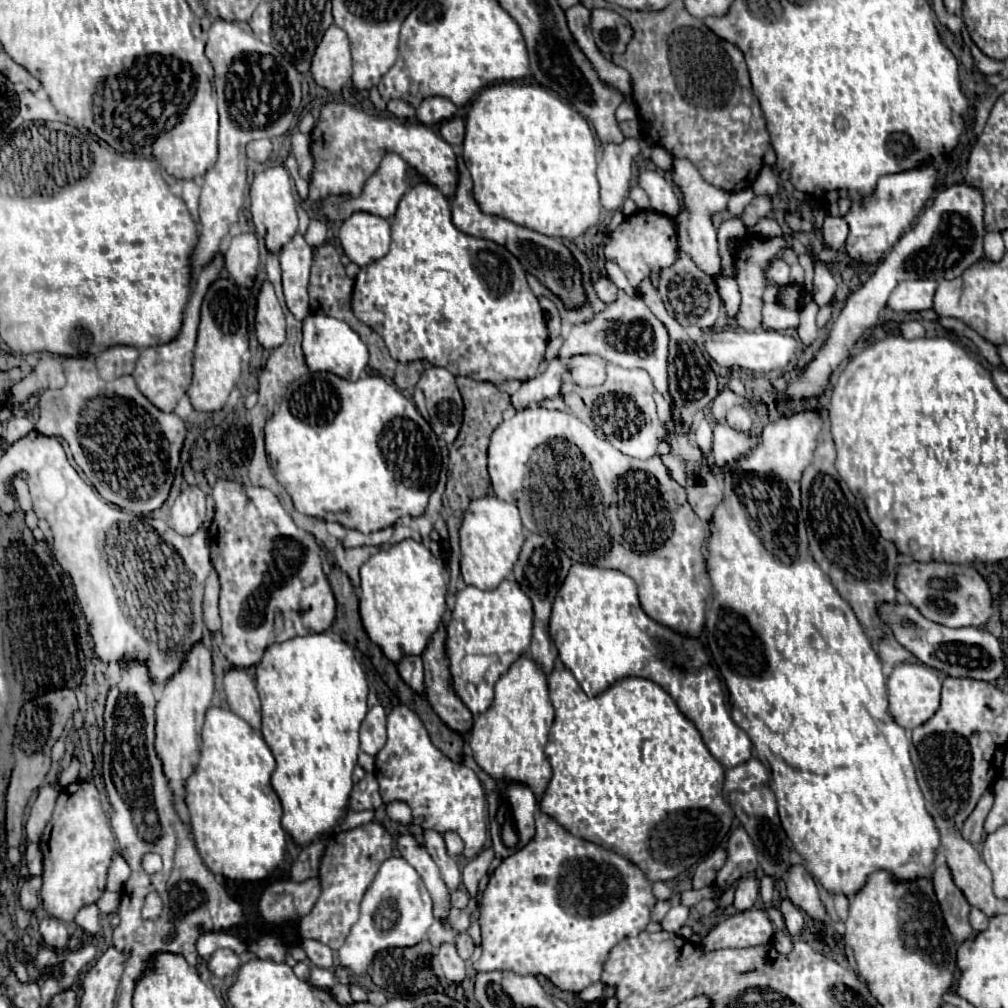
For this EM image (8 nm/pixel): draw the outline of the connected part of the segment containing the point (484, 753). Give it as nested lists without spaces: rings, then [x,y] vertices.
[[[521,656],[497,680],[495,700],[491,708],[479,714],[473,722],[469,734],[473,758],[487,774],[495,778],[507,776],[513,778],[515,782],[523,782],[531,786],[531,790],[537,796],[541,796],[551,778],[551,766],[543,752],[551,724],[553,724],[553,704],[549,700],[547,676],[535,660]]]

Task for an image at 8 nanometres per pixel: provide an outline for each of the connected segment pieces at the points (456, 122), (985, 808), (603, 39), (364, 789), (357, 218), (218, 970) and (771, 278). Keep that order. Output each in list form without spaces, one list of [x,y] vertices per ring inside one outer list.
[[[455,116],[447,122],[443,122],[439,132],[441,132],[443,140],[447,140],[451,146],[459,148],[463,144],[463,138],[465,138],[465,122],[459,116]]]
[[[987,790],[987,794],[983,794],[983,798],[979,800],[979,804],[971,812],[971,816],[965,820],[965,824],[961,828],[961,834],[971,844],[979,844],[981,842],[981,838],[983,838],[983,822],[987,818],[991,806],[993,806],[993,800],[995,800],[995,792]]]
[[[593,10],[591,32],[597,48],[605,58],[609,58],[611,54],[625,52],[625,46],[633,36],[629,22],[613,10]]]
[[[365,774],[365,778],[353,786],[349,806],[351,810],[375,810],[383,804],[379,796],[379,786],[375,780],[375,774]]]
[[[355,212],[343,220],[339,230],[339,242],[357,266],[367,266],[383,258],[389,250],[391,224],[369,212]]]
[[[217,950],[215,954],[211,954],[211,958],[207,960],[207,968],[213,976],[225,980],[229,976],[235,974],[235,970],[239,968],[241,960],[237,954],[233,954],[231,950]]]
[[[775,258],[767,270],[767,282],[769,286],[785,286],[789,282],[789,274],[791,274],[789,264],[785,264],[781,258]]]

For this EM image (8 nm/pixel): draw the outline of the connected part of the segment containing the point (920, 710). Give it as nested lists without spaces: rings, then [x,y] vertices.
[[[915,662],[915,664],[899,664],[887,680],[887,688],[889,688],[889,712],[895,718],[895,722],[899,726],[903,726],[905,730],[913,730],[915,726],[921,726],[923,722],[927,722],[929,718],[933,718],[935,710],[939,710],[939,702],[941,702],[941,678],[937,676],[935,670]]]

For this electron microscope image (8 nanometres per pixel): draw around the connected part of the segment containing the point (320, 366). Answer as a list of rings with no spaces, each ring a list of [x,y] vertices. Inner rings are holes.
[[[309,314],[303,320],[303,356],[311,372],[317,370],[333,372],[339,374],[339,378],[347,378],[349,382],[357,380],[363,374],[369,360],[367,346],[343,320],[331,316],[319,316],[319,314]]]

